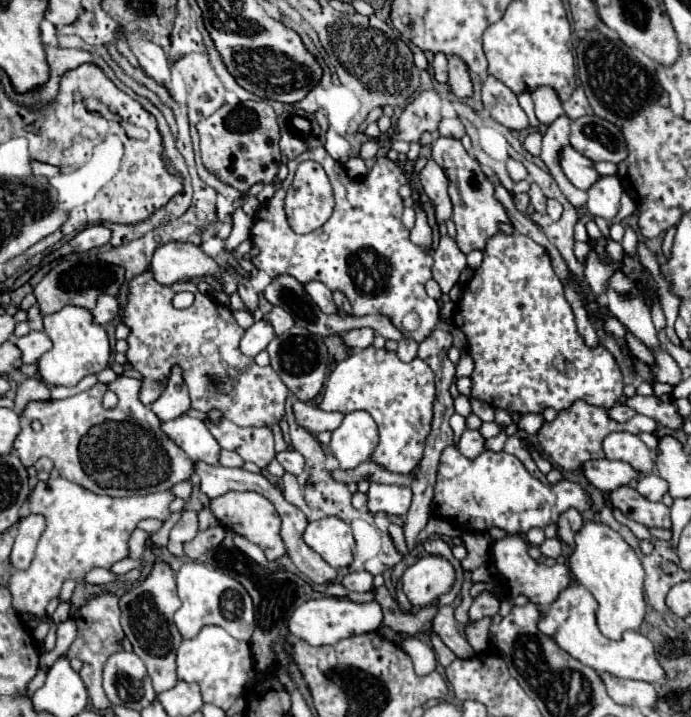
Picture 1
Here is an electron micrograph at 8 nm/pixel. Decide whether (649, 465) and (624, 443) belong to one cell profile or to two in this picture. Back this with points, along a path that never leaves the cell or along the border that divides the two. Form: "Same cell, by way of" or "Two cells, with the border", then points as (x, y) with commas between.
Same cell, by way of (642, 447)

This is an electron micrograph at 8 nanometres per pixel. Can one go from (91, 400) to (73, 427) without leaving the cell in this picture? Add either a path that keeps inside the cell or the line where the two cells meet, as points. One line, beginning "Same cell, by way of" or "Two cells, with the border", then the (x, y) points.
Same cell, by way of (75, 423)

